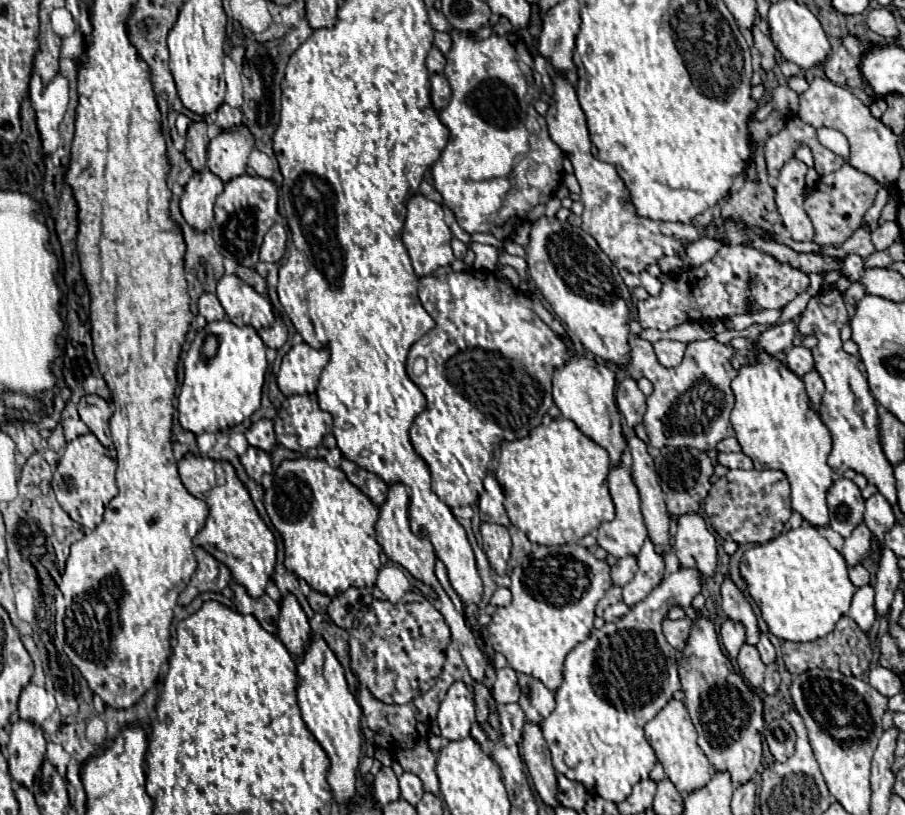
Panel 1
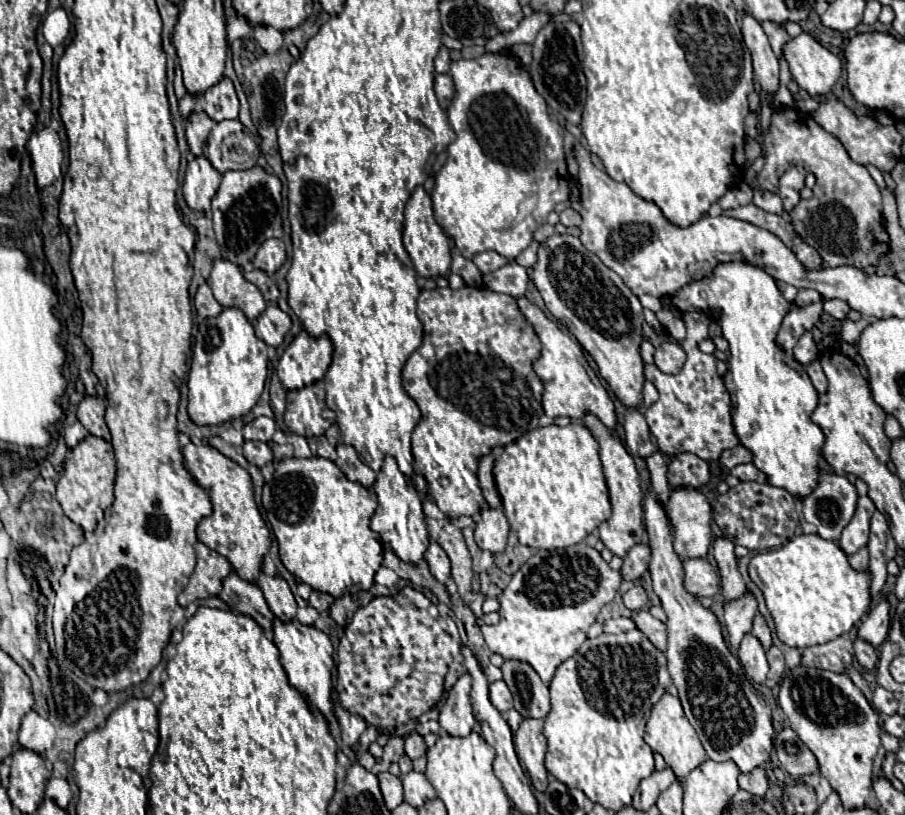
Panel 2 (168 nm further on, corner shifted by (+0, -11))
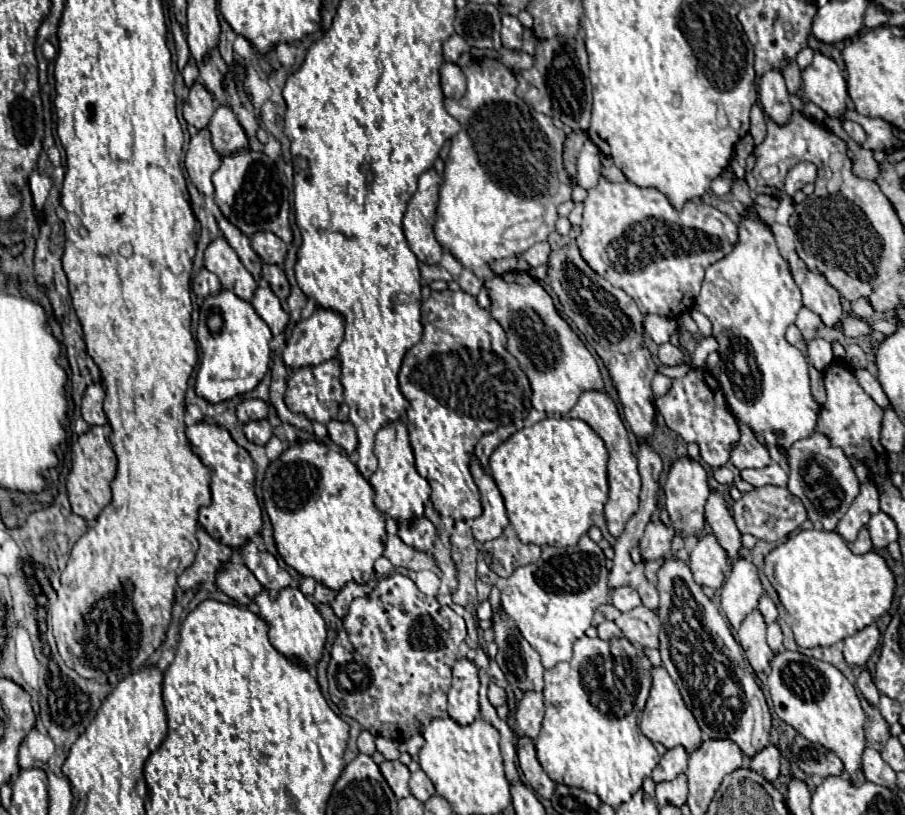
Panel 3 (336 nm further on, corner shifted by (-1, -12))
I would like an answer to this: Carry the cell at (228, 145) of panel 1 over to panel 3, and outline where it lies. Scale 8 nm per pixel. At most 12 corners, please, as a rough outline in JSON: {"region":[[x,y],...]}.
{"region":[[216,107],[208,123],[220,155],[248,147],[232,109]]}

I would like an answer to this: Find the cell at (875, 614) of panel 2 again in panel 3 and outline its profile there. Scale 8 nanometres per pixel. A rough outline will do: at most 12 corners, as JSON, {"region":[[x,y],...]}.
{"region":[[876,625],[844,639],[844,659],[864,667],[880,641]]}

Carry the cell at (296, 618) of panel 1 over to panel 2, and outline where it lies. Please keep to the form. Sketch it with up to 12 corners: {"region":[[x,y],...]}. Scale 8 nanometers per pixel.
{"region":[[261,572],[259,588],[275,618],[295,618],[289,584]]}

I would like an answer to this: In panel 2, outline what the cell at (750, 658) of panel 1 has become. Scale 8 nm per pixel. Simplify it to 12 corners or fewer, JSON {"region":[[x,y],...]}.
{"region":[[753,634],[739,646],[745,674],[765,684],[769,670],[765,650]]}

